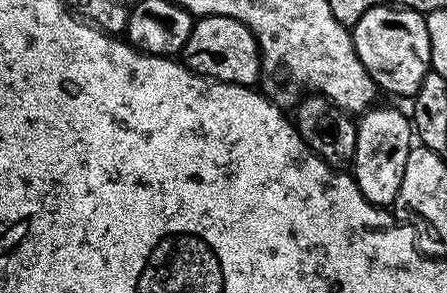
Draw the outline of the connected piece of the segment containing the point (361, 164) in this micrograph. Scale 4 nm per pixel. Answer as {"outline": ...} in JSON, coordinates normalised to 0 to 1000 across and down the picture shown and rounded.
{"outline":[[[834,358],[830,369],[803,392],[796,416],[796,461],[801,491],[792,519],[792,546],[783,570],[783,590],[796,611],[810,669],[839,703],[875,706],[877,686],[890,669],[890,642],[899,642],[899,587],[908,587],[908,532],[917,532],[926,495],[926,447],[915,392],[877,362]]]}

